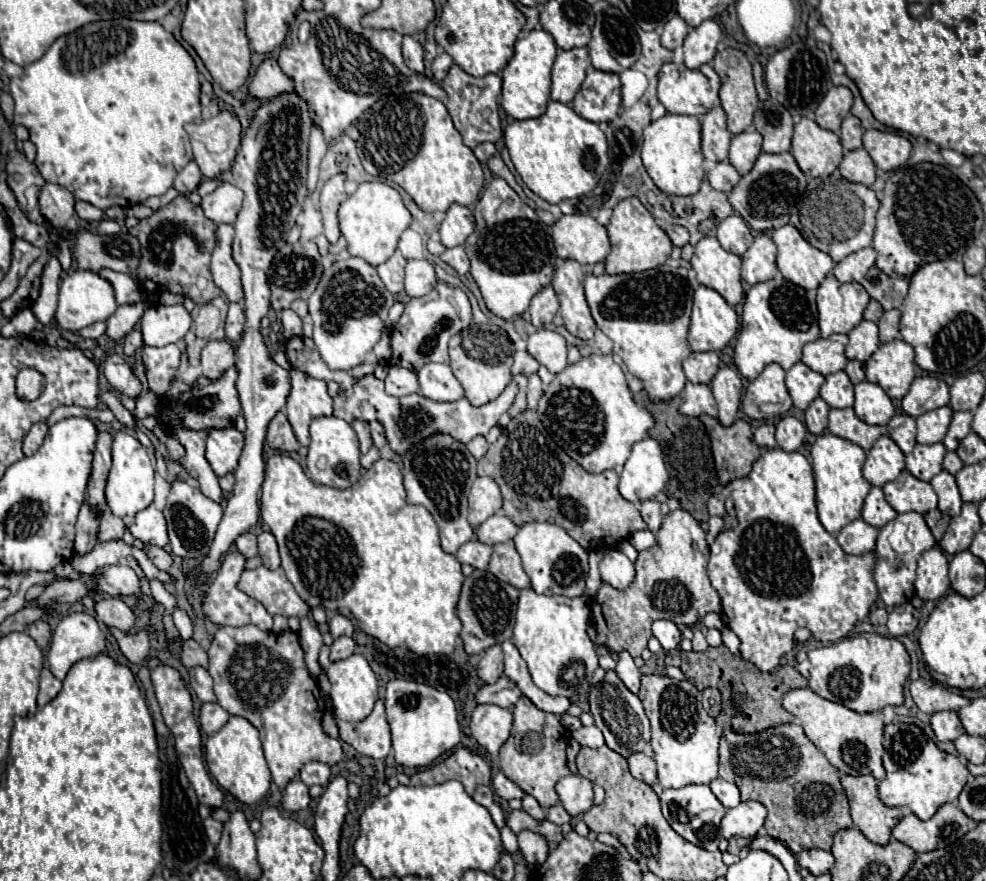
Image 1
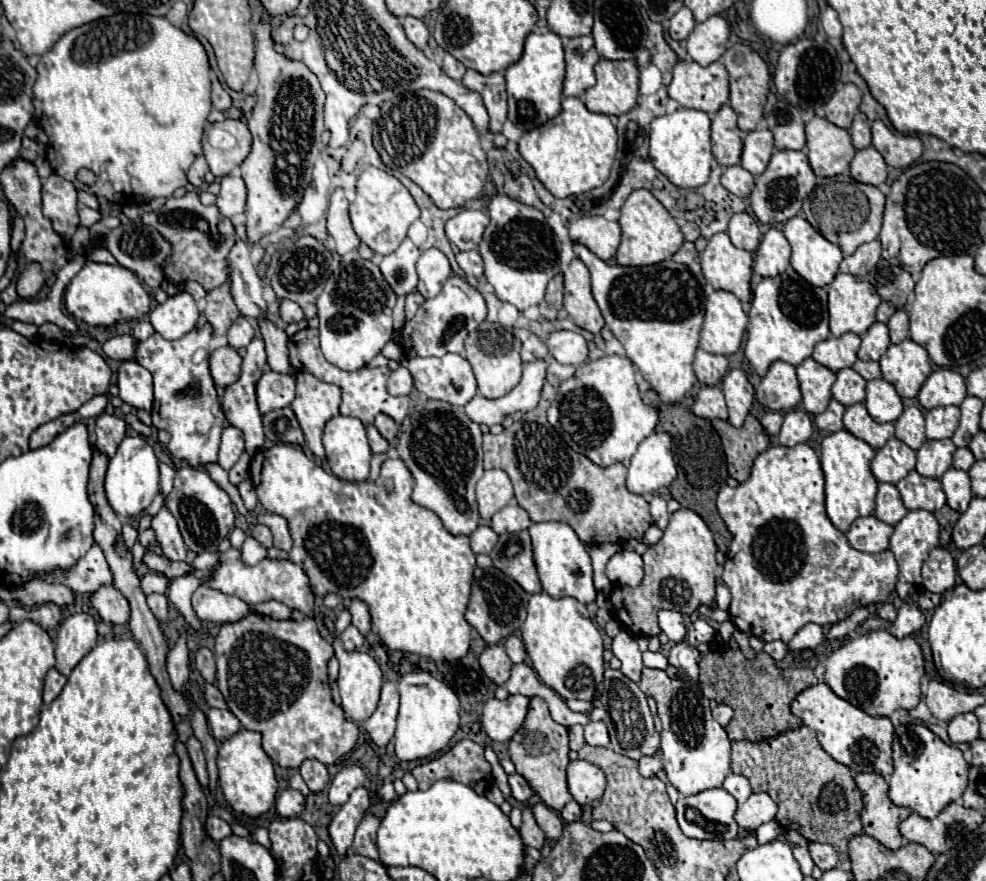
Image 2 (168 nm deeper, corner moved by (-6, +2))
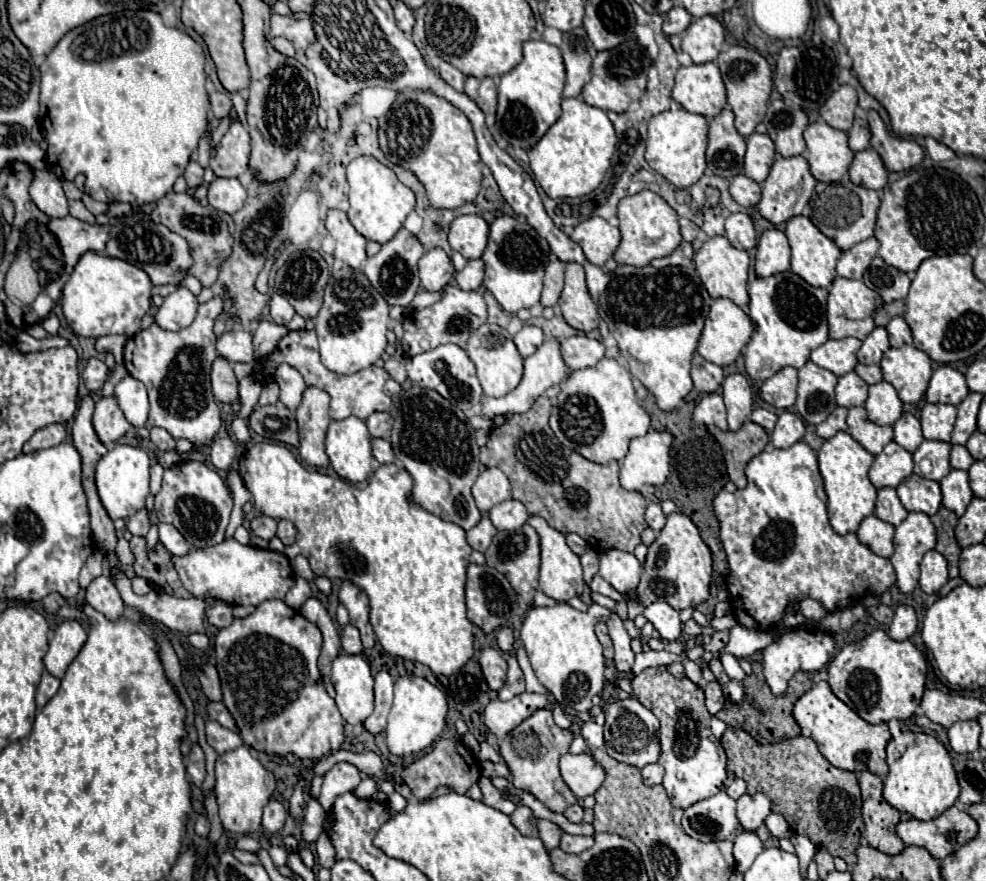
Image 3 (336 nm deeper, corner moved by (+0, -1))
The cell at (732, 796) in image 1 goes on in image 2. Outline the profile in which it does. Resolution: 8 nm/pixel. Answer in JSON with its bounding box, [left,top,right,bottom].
[724,774,752,804]

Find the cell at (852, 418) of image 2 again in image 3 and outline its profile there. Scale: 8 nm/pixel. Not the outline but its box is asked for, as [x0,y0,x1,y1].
[846,407,892,455]

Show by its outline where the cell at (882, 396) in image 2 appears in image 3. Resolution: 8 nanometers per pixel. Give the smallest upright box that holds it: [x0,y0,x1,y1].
[864,383,902,425]

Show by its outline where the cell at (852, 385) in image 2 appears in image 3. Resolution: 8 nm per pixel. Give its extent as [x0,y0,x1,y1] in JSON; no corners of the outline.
[836,373,868,407]

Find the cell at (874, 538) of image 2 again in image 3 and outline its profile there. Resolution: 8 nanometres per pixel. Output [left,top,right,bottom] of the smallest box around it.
[856,515,894,557]

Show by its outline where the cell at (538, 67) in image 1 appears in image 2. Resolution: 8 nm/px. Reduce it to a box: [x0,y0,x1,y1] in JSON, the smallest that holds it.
[504,34,564,130]

